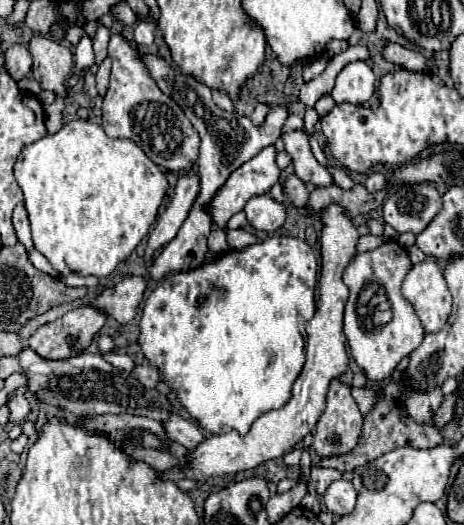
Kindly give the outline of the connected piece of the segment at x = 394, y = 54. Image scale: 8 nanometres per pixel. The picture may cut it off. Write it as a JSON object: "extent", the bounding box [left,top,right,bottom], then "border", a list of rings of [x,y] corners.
{"extent":[382,41,426,71],"border":[[[382,41],[382,57],[402,69],[408,71],[426,71],[426,59],[412,49],[406,49],[402,45],[394,45],[390,41]]]}

